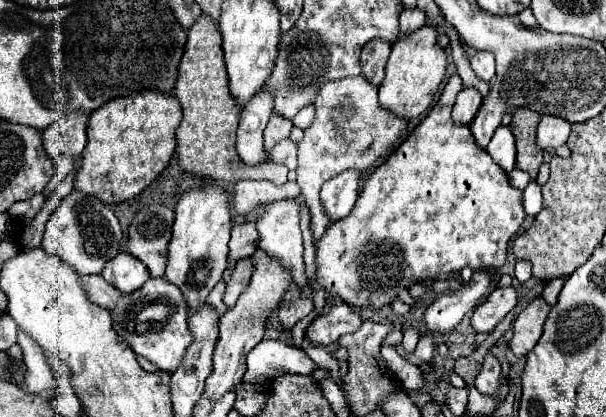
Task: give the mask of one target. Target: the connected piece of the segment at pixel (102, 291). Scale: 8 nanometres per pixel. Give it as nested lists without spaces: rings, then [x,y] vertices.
[[[100,274],[96,276],[82,276],[82,286],[86,288],[86,294],[90,296],[90,302],[112,310],[116,300],[122,296],[122,292],[118,292],[114,286],[110,286]]]

